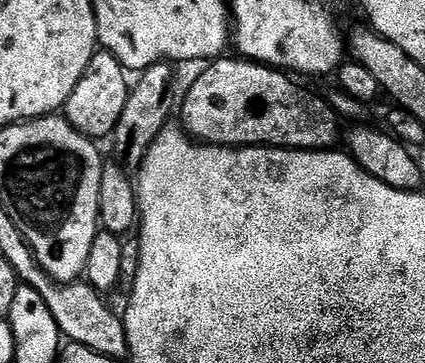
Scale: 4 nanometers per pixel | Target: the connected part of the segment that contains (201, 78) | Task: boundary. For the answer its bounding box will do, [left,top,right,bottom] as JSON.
[180,58,340,150]

